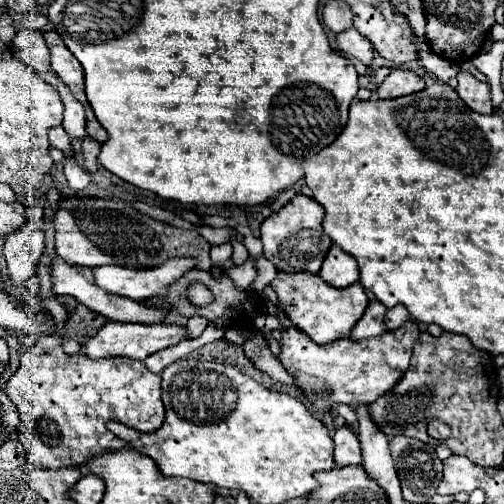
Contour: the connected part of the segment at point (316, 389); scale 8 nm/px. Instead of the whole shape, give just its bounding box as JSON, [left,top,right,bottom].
[280,320,420,414]

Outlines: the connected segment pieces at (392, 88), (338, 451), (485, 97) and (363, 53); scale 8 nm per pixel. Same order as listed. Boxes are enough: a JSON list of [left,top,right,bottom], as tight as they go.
[[378,70,426,100],[334,426,362,468],[456,72,494,114],[336,28,374,64]]

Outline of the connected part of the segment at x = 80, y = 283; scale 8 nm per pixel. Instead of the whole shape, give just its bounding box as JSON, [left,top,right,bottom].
[50,256,166,324]

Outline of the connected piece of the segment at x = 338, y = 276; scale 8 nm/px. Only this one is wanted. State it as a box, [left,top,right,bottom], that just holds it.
[320,244,358,288]

